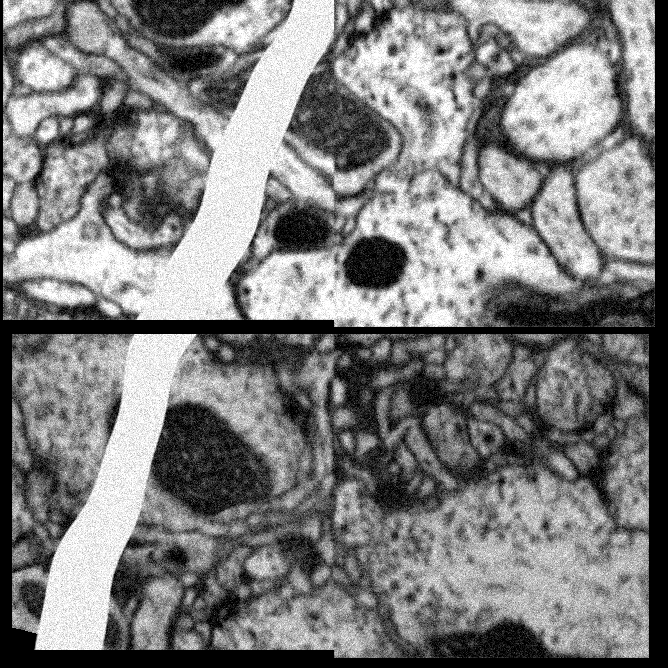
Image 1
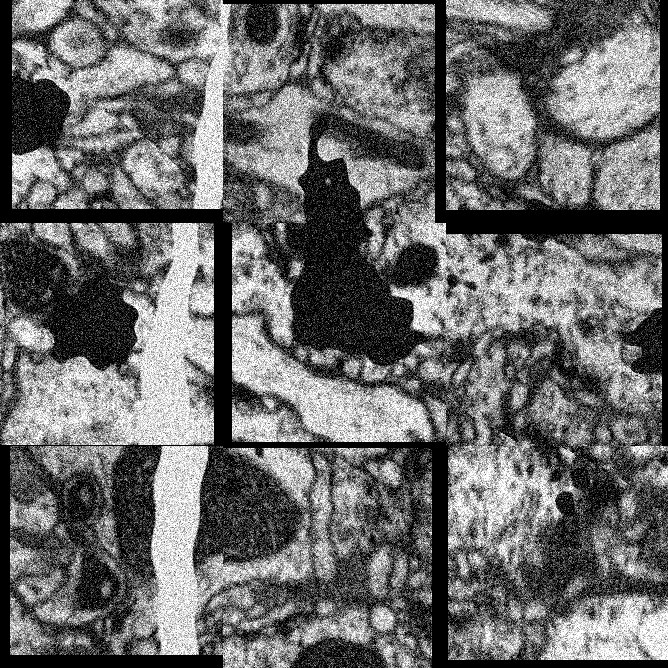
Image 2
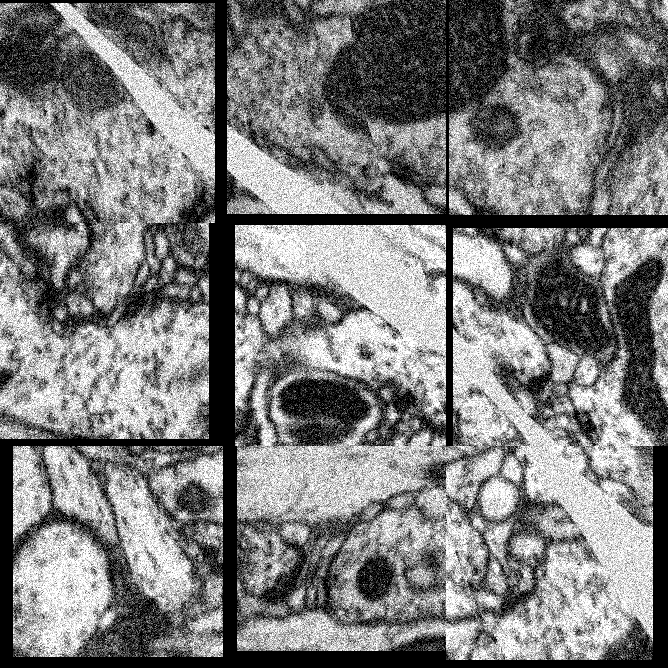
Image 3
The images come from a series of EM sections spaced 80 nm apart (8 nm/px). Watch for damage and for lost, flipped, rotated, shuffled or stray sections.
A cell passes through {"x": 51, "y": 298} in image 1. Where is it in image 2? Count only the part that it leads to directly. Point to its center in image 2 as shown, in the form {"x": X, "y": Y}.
{"x": 30, "y": 336}

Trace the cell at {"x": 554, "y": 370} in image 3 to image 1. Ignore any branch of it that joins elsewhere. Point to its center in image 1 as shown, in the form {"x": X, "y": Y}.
{"x": 24, "y": 208}

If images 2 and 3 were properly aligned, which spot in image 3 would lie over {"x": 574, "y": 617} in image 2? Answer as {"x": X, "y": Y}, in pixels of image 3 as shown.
{"x": 20, "y": 53}

